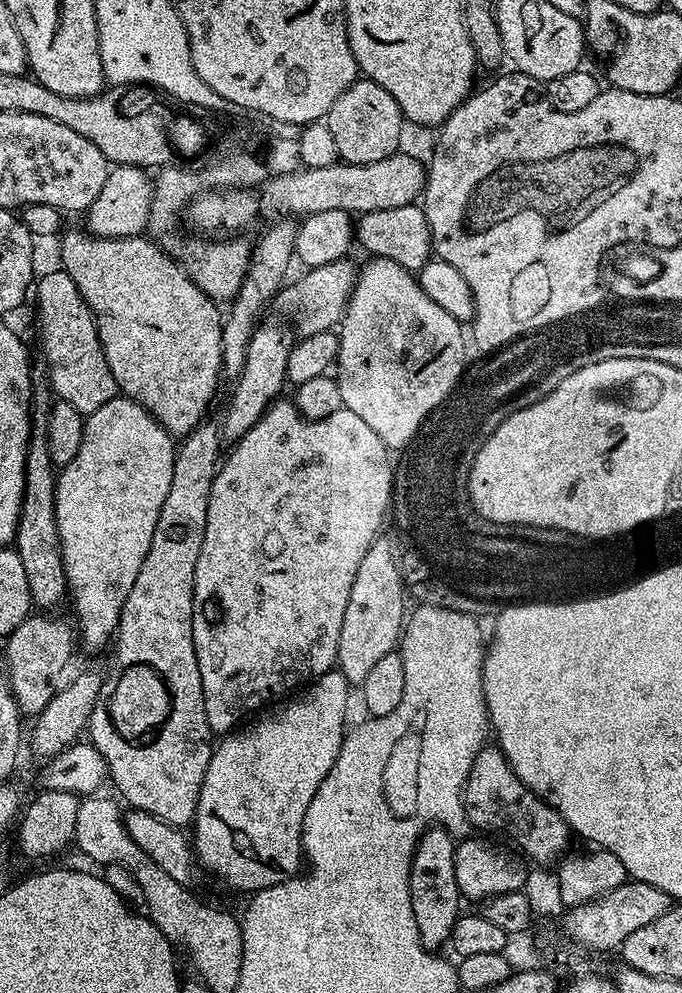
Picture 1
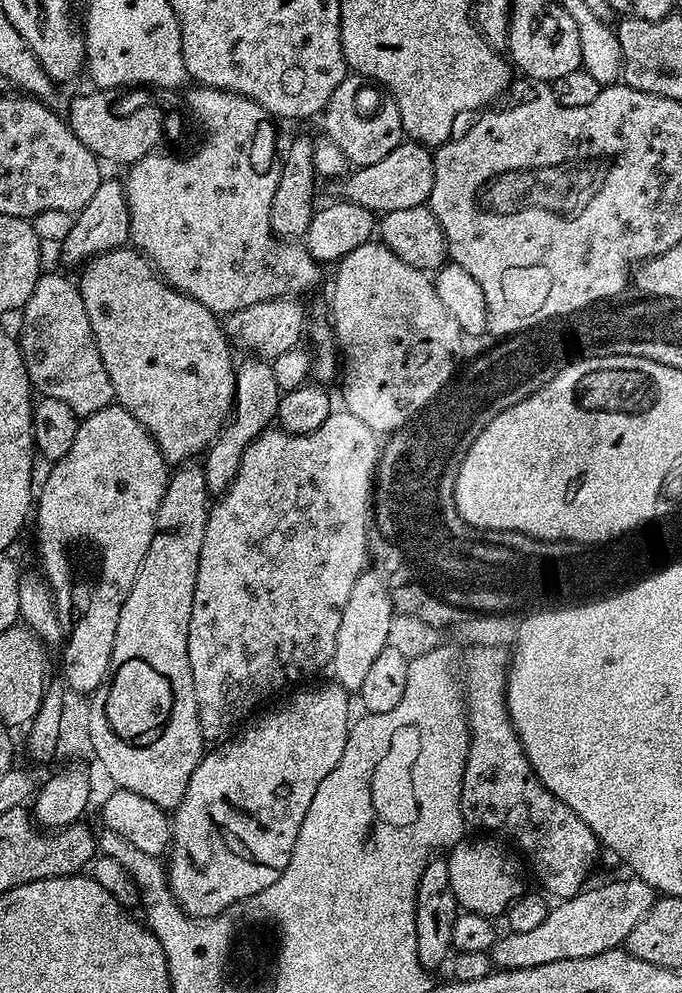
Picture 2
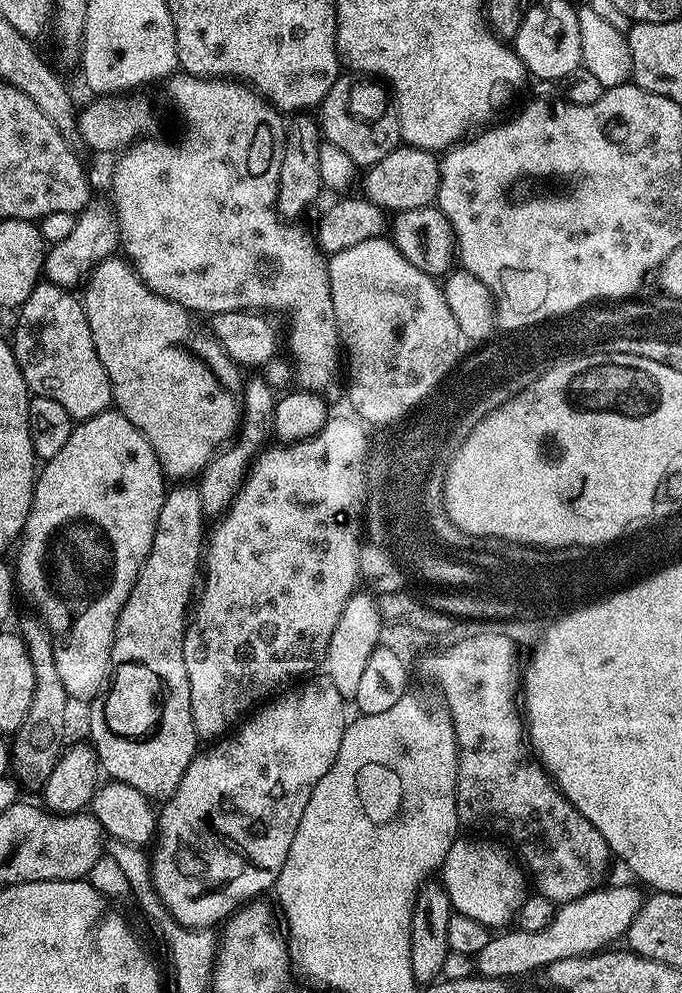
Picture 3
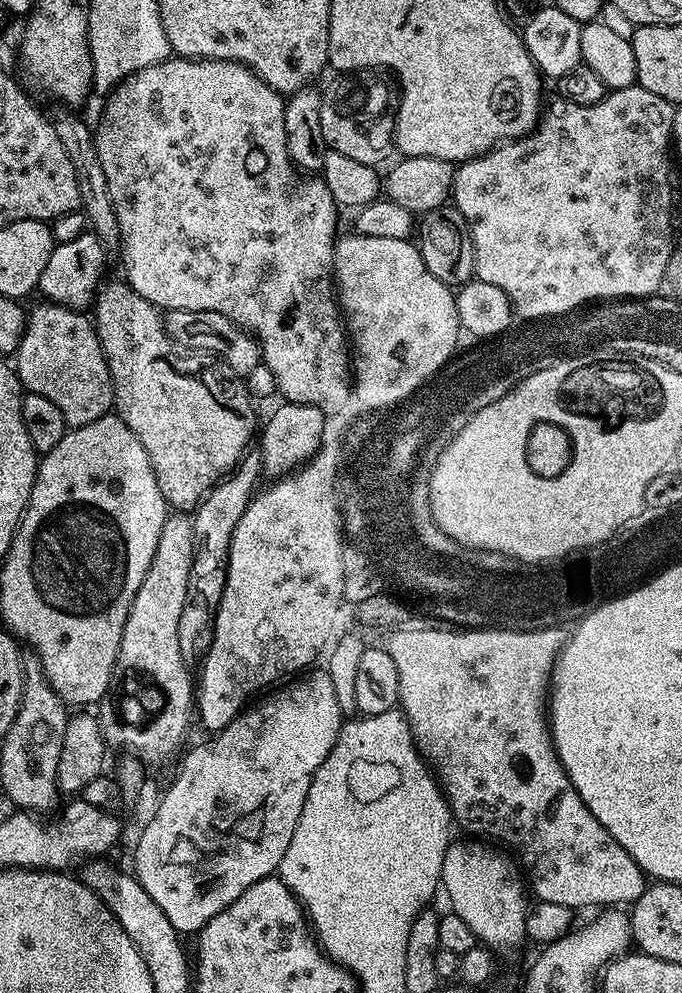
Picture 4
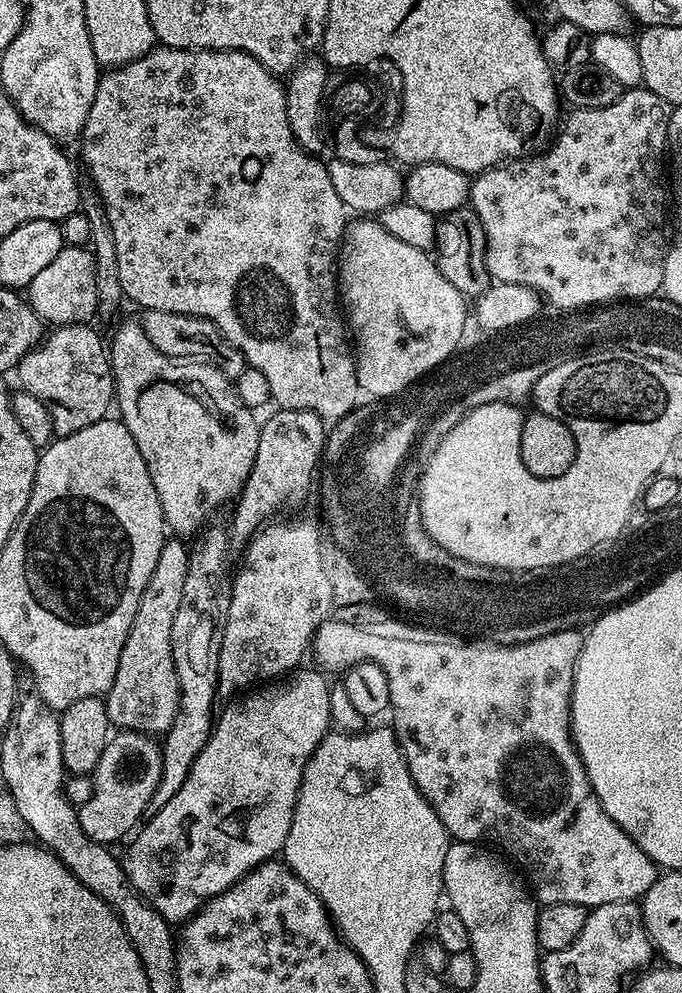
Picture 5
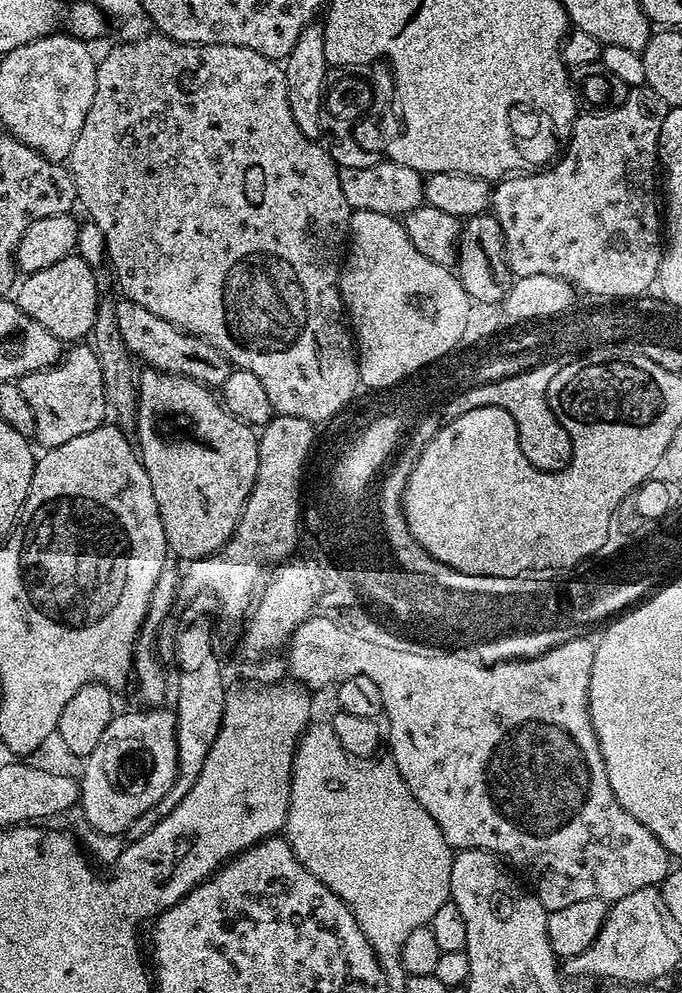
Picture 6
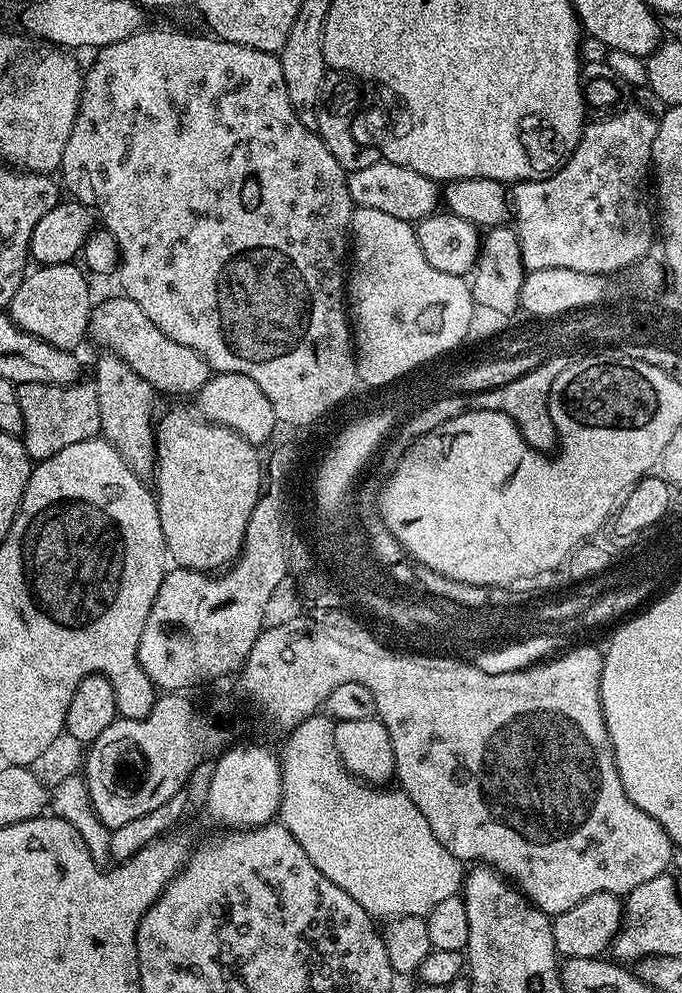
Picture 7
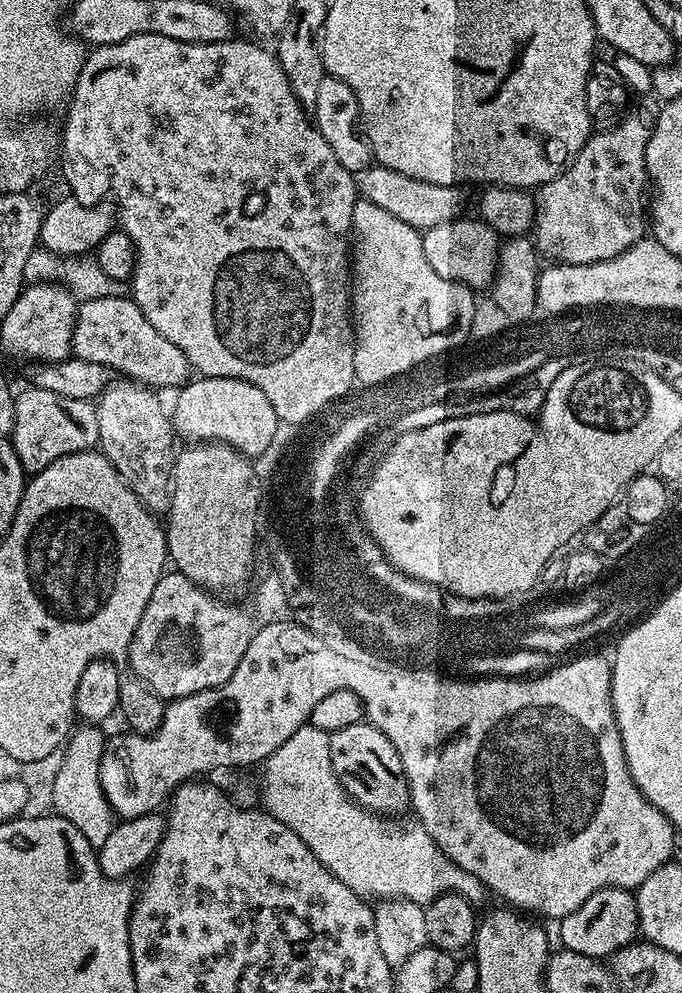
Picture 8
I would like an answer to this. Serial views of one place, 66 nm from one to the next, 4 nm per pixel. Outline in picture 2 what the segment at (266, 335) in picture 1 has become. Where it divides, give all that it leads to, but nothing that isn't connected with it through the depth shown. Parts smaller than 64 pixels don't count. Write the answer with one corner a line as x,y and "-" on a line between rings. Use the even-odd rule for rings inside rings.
248,358
244,365
236,368
236,384
235,384
235,402
233,404
233,412
229,417
229,421
224,425
223,430
216,439
209,445
205,453
202,467
204,469
204,477
206,478
207,490
209,495
223,495
225,489
232,484
233,478
237,476
238,466
241,464
242,454
267,429
274,421
277,414
277,408
280,405
280,397
282,391
276,384
272,365
264,358

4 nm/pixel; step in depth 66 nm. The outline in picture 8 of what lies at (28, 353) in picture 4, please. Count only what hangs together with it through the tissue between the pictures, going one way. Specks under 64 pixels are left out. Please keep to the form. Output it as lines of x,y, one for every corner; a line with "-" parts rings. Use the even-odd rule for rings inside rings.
28,386
25,392
17,391
15,398
16,421
10,439
25,473
41,472
58,458
86,452
99,445
98,414
93,401
62,398
62,394
53,394
51,390
42,390
35,386

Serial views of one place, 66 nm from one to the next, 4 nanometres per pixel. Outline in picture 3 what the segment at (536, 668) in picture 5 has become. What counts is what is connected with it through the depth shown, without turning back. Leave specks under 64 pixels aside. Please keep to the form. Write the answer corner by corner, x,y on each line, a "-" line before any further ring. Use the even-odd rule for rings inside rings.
476,632
473,636
462,637
457,644
441,652
422,657
420,672
426,679
433,680
437,690
444,695
444,704
448,707
446,712
452,721
452,729
456,731
456,805
461,825
465,829
477,828
480,834
501,836
496,837
501,841
509,840
520,851
519,859
535,891
556,901
557,905
569,904
601,887
610,861
608,843
564,797
526,739
526,724
518,707
518,694
516,698
516,683
521,683
522,669
516,661
515,642
504,632

